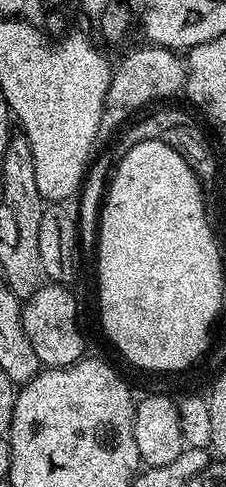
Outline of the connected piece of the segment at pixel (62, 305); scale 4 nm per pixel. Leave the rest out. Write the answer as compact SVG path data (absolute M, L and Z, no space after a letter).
M48 282L39 286L32 295L26 296L21 307L25 337L31 342L44 368L68 367L85 355L83 331L79 328L79 311L75 308L74 297L67 290L66 286Z

